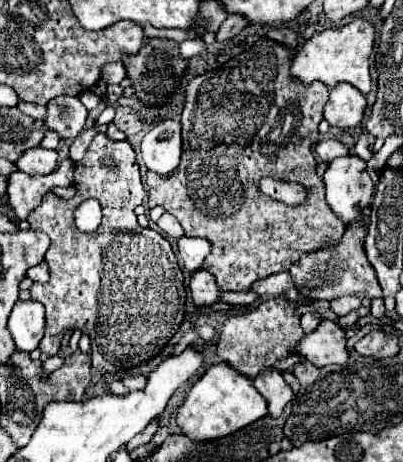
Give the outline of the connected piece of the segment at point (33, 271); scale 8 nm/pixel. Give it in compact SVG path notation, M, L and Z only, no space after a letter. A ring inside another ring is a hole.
M42 261L41 263L37 264L36 266L30 268L27 271L27 276L33 282L45 283L45 282L49 281L49 268L48 268L47 264L45 264L45 261Z

